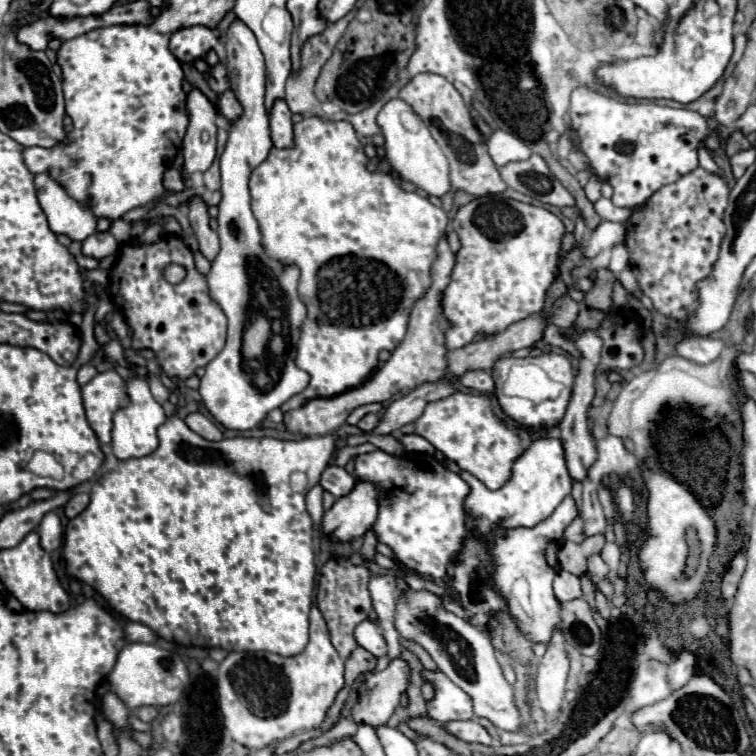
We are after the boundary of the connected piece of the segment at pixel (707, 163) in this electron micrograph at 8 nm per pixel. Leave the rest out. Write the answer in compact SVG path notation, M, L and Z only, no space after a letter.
M699 148L699 166L705 168L707 172L711 172L711 174L717 174L717 164L705 148Z

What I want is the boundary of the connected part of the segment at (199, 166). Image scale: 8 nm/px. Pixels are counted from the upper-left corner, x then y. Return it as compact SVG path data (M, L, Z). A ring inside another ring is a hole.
M193 88L187 94L185 110L189 116L189 126L187 134L183 140L183 178L191 176L193 172L205 172L213 160L215 160L215 144L217 144L217 110L215 106L207 100L207 96Z

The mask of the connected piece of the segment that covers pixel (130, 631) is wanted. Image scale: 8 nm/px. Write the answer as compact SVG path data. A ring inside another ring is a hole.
M137 622L125 624L123 632L125 632L125 640L127 642L155 642L155 638L157 638L147 626L137 624Z

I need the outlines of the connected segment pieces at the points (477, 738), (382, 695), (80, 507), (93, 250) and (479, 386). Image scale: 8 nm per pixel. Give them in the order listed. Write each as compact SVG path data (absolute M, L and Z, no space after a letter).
M459 720L457 722L447 722L447 724L443 724L443 728L449 734L453 734L455 738L463 740L463 742L477 742L477 744L485 744L485 746L491 744L491 736L475 720L467 720L467 722L459 722Z
M403 658L391 660L381 672L363 676L357 704L353 704L351 710L345 708L341 716L349 712L357 724L369 724L373 728L387 724L399 704L401 694L405 694L409 688L409 676L411 668Z
M77 492L71 496L71 500L65 504L65 516L67 518L75 518L77 514L81 514L89 504L89 494L87 492Z
M95 232L81 242L83 256L97 258L97 260L115 254L117 248L119 248L119 242L115 240L115 236L111 232Z
M473 370L473 372L467 372L463 378L461 378L461 384L467 386L467 388L475 388L479 392L491 392L493 390L493 378L489 372L485 370Z

